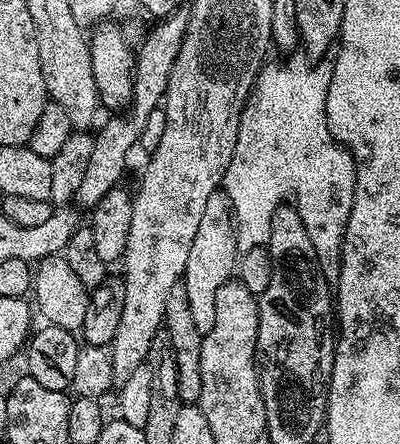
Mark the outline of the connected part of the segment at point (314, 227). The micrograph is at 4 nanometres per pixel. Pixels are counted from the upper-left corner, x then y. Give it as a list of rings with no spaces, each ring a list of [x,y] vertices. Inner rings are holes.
[[[294,54],[283,60],[286,60],[283,64],[267,63],[254,81],[250,99],[242,109],[236,150],[222,178],[222,188],[230,197],[237,223],[241,227],[243,224],[250,232],[264,224],[262,188],[294,188],[293,207],[297,208],[304,222],[304,230],[308,230],[308,238],[312,238],[312,246],[316,246],[316,258],[320,262],[322,273],[327,280],[334,282],[342,269],[342,243],[348,218],[352,214],[356,182],[354,155],[342,147],[328,130],[326,91],[330,85],[331,65],[326,62],[313,64],[302,54]]]

